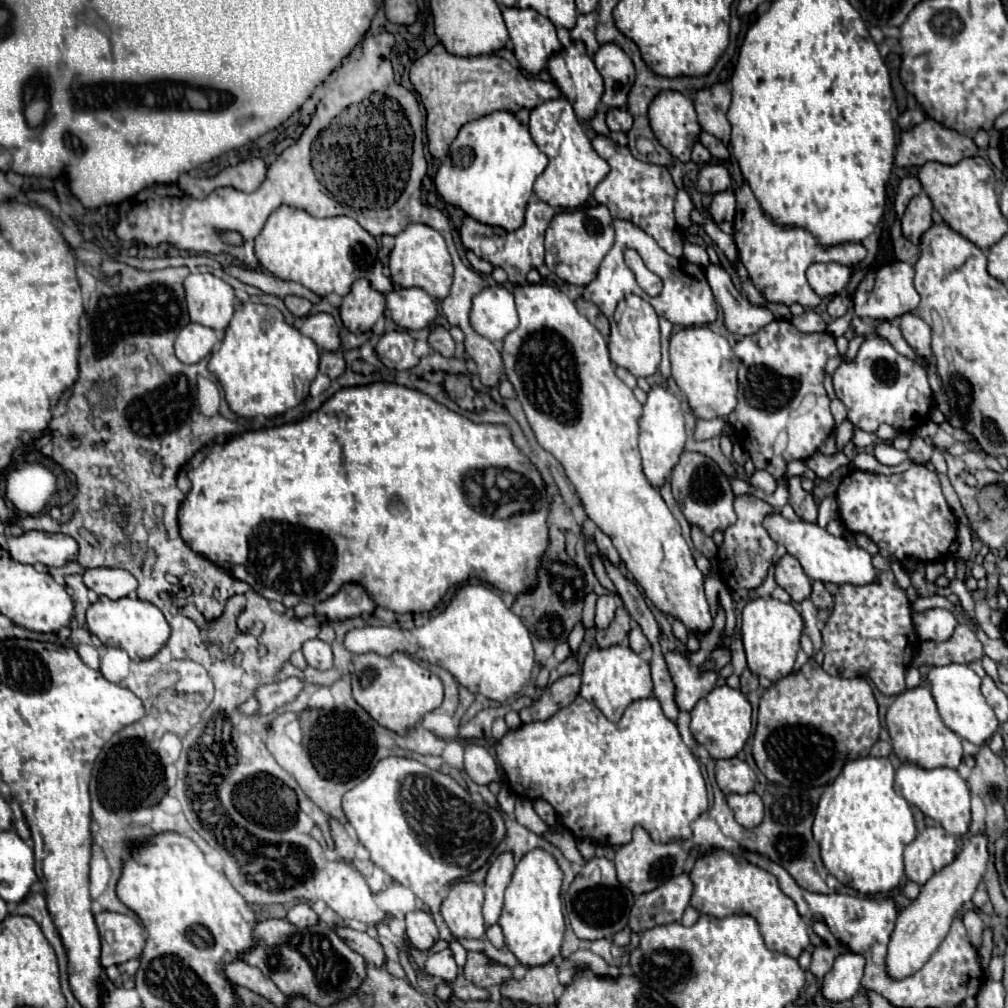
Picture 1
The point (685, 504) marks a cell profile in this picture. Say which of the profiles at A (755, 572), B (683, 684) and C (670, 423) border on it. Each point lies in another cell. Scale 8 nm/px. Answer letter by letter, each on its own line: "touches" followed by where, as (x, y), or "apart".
A: touches (734, 513)
B: apart
C: touches (675, 466)

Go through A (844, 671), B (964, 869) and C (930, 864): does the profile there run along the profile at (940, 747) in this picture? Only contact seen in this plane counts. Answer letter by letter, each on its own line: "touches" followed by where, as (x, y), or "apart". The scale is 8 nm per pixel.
A: touches (898, 694)
B: apart
C: apart

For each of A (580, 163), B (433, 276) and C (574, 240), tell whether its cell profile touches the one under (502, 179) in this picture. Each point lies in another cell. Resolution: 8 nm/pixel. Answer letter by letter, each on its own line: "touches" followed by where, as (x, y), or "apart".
A: touches (541, 152)
B: apart
C: apart

